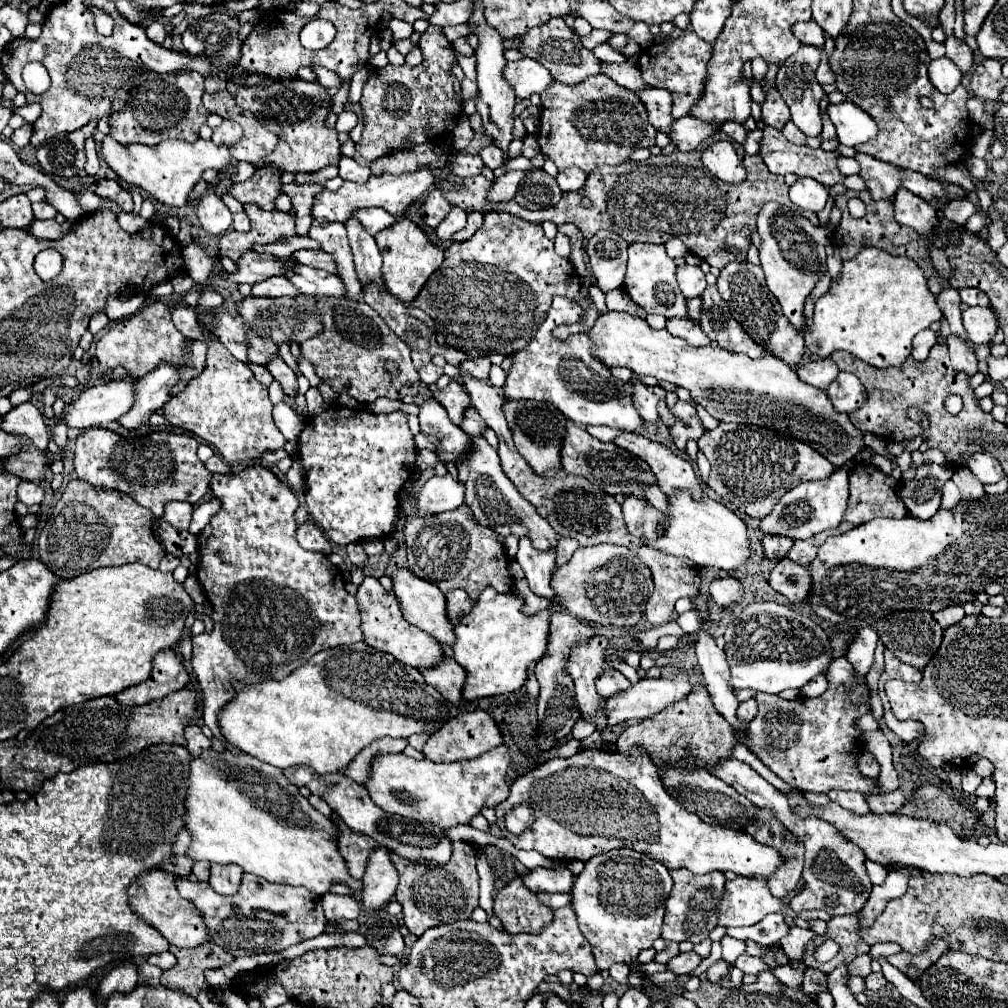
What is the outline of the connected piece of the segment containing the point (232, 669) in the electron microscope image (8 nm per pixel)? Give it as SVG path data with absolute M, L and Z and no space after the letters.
M261 465L245 467L233 475L215 473L211 481L211 495L221 499L221 509L199 533L201 561L197 565L197 579L211 603L213 631L193 637L191 665L201 689L205 725L229 751L239 753L239 749L227 745L217 725L217 713L235 695L231 689L233 679L245 683L283 679L297 667L305 665L317 651L363 641L363 633L357 601L345 591L345 581L341 581L343 573L327 555L307 551L295 539L295 511L299 507L295 491Z

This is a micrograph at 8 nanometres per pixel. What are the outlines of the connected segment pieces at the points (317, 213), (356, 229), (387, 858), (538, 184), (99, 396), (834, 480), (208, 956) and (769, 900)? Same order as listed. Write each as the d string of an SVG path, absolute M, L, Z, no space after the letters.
M423 167L413 173L403 173L403 175L371 175L367 183L351 183L345 181L337 191L323 189L321 193L315 195L313 207L311 207L311 217L317 221L339 221L345 223L353 211L363 209L363 207L381 207L387 213L401 217L411 203L423 197L423 193L433 185L433 171L429 167Z
M351 217L347 223L347 235L349 235L349 245L353 249L353 257L355 257L355 269L361 281L379 281L383 283L381 277L381 253L377 249L375 239L363 229L363 225Z
M375 847L369 855L363 877L363 905L367 909L383 909L397 889L397 869L387 847Z
M533 171L527 173L519 187L517 187L517 195L515 201L529 211L535 209L545 209L545 207L553 207L557 205L561 199L561 189L555 181L555 177L547 175L545 171Z
M125 375L121 381L111 379L103 385L89 387L77 401L69 403L55 421L63 421L67 427L75 429L101 427L103 423L117 421L133 405L135 383L137 379Z
M850 468L839 469L821 481L805 481L779 499L775 509L761 519L759 529L763 535L783 535L791 539L809 539L821 531L839 527L849 499Z
M215 943L199 945L195 949L169 947L169 951L177 957L177 965L169 971L163 971L161 985L187 995L197 995L201 991L205 985L205 969L225 967L233 961L233 957Z
M737 877L733 881L727 881L727 885L723 889L723 897L721 897L721 903L719 903L717 925L721 925L721 927L755 925L765 915L769 915L773 911L783 911L783 907L785 907L783 901L769 893L769 887L763 879L759 879L759 877Z

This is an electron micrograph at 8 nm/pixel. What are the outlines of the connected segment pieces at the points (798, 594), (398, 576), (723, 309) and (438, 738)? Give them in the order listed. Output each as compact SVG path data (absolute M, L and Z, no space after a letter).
M783 559L777 561L775 569L771 571L769 585L791 603L805 603L811 591L811 573L807 567L801 567L791 559Z
M397 567L391 573L393 579L393 593L399 599L399 605L403 609L403 617L411 623L417 625L421 631L433 635L439 643L447 643L453 645L455 635L453 635L453 625L447 619L447 611L445 611L445 595L429 581L419 579L415 573L409 573L409 569L405 567Z
M707 285L707 289L701 295L701 319L699 319L703 331L711 337L713 343L717 343L723 349L729 349L733 353L743 353L751 359L763 357L769 351L765 351L763 345L755 343L743 327L731 317L727 303L717 293L715 285Z
M475 709L469 713L459 713L457 717L449 719L439 731L435 731L423 745L423 755L431 761L441 761L441 763L465 761L465 759L475 759L481 753L485 753L501 743L503 743L503 737L501 737L495 721L491 719L491 715L483 709Z

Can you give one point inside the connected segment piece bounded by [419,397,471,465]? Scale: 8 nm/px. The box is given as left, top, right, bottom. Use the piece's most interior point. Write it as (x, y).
(434, 421)

